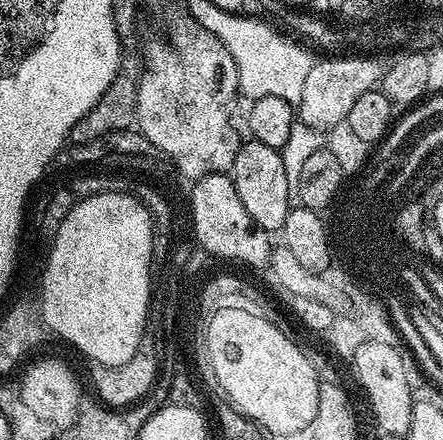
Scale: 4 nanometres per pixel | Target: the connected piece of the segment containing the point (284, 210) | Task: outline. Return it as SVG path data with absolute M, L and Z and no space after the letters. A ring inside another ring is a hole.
M249 138L242 143L241 148L237 151L235 162L231 169L233 185L235 190L239 190L239 198L243 201L243 206L247 206L247 214L260 228L265 229L270 234L280 233L282 226L291 207L291 173L287 167L286 157L281 157L282 153L271 146L263 146L263 142Z

